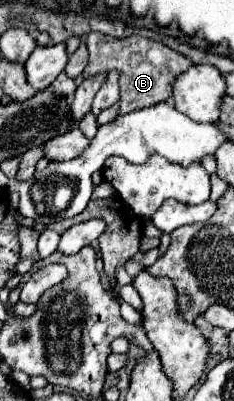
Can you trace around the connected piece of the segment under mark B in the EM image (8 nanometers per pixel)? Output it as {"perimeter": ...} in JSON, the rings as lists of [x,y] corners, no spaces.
{"perimeter":[[[88,33],[84,37],[84,43],[90,51],[90,61],[82,73],[84,79],[98,75],[98,73],[110,73],[120,71],[120,101],[118,101],[118,115],[132,113],[144,107],[152,107],[160,101],[168,101],[172,95],[172,83],[176,81],[176,75],[182,75],[192,61],[170,47],[166,47],[160,41],[146,39],[140,35],[132,35],[126,39],[114,39],[104,33]]]}

